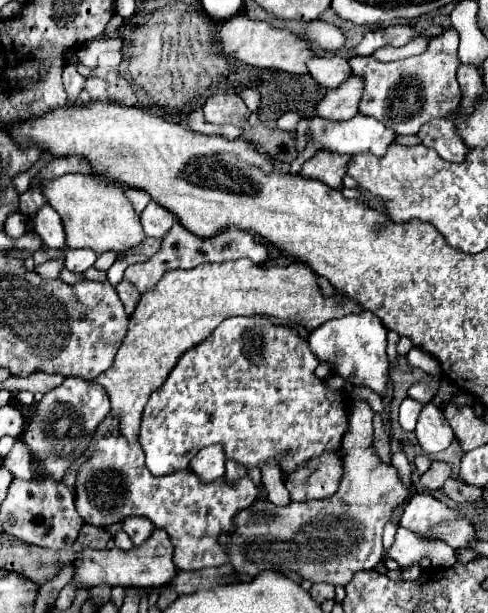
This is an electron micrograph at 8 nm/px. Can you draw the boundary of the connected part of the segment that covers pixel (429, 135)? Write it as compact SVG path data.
M447 118L429 120L417 132L417 136L421 138L421 144L425 144L427 148L433 148L445 160L461 162L461 158L465 158L467 146L461 142L461 138L457 138L453 130L453 122L449 122Z

